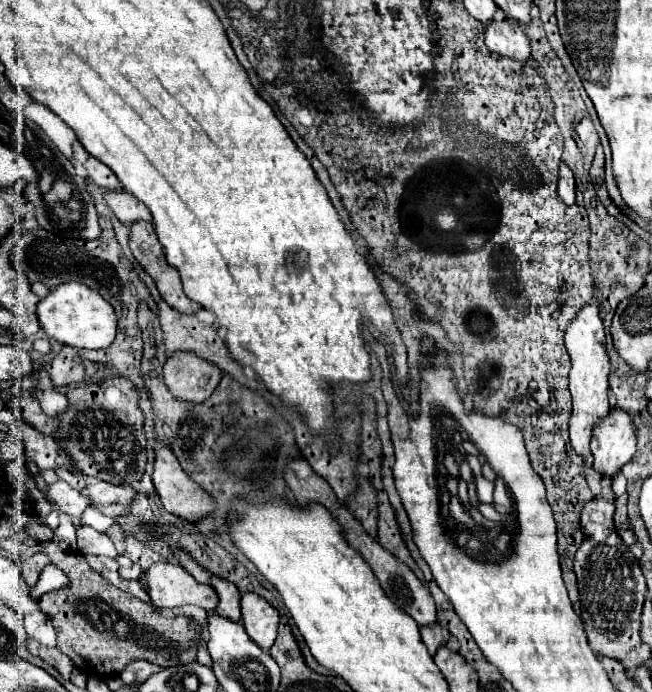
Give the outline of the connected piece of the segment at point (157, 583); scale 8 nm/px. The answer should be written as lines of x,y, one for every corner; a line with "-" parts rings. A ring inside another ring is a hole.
154,563
146,571
148,597
156,607
196,605
214,611
218,595
210,585
200,585
178,563

